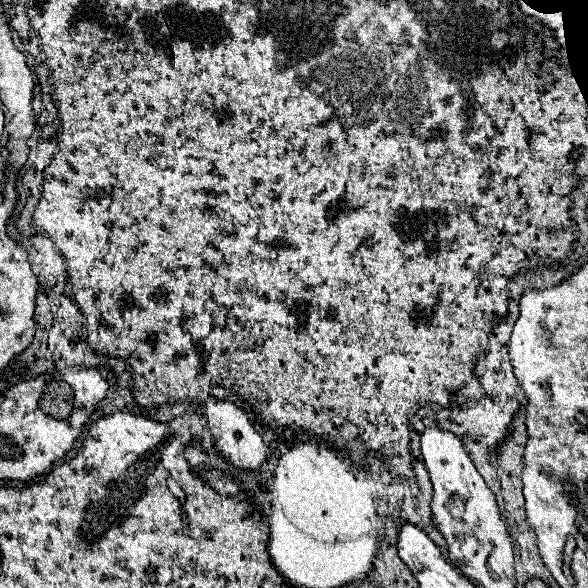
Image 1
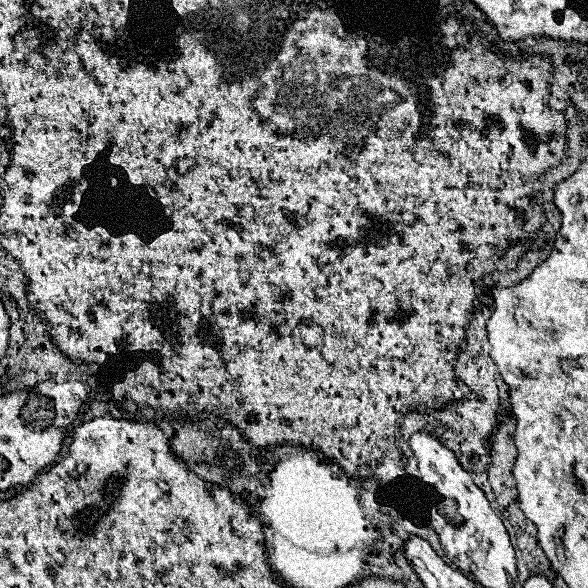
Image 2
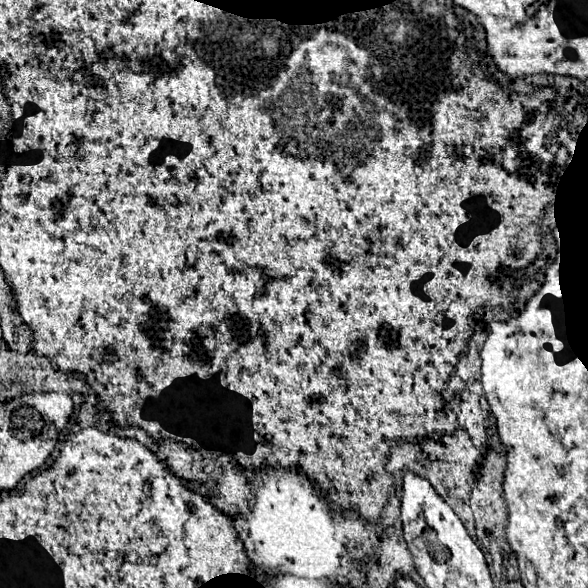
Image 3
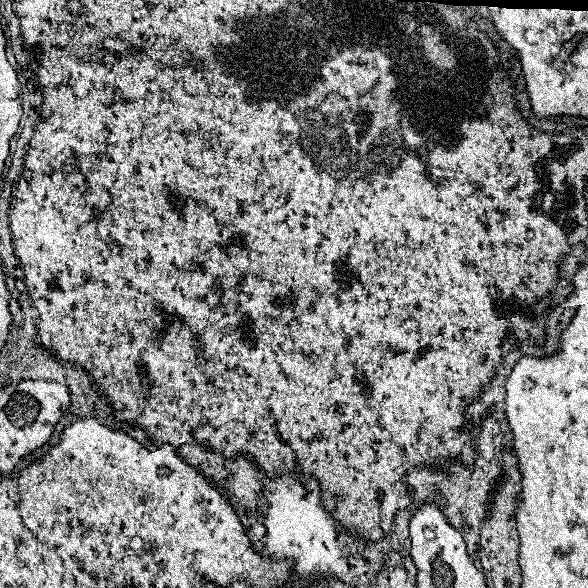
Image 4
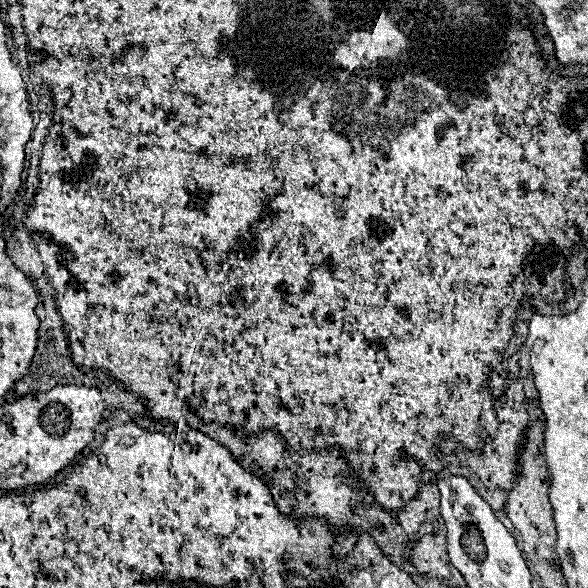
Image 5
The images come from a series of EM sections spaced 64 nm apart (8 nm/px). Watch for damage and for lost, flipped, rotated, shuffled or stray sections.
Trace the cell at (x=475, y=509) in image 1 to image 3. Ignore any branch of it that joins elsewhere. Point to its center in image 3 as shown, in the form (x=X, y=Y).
(x=465, y=583)

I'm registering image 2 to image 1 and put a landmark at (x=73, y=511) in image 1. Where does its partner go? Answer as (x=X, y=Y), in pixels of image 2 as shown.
(x=61, y=517)

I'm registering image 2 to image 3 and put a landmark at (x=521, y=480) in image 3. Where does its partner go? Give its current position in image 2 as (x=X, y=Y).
(x=537, y=449)

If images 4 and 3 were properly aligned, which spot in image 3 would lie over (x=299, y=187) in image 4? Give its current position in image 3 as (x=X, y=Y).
(x=277, y=177)

